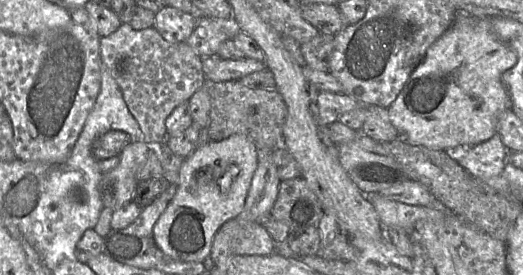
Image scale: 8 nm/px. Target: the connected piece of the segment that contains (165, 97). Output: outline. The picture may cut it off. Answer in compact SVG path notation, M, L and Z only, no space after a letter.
M122 23L119 29L100 39L101 59L118 84L129 111L137 120L149 145L164 144L168 134L166 119L173 110L201 89L205 82L202 58L187 43L170 43L155 28L135 30L129 23Z

